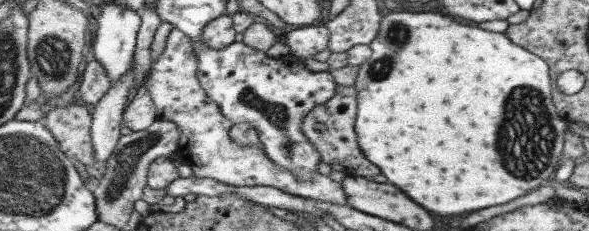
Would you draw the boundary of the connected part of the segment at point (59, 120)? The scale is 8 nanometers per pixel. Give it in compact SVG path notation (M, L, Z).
M72 103L54 108L46 113L44 123L66 154L84 166L95 167L91 107Z

